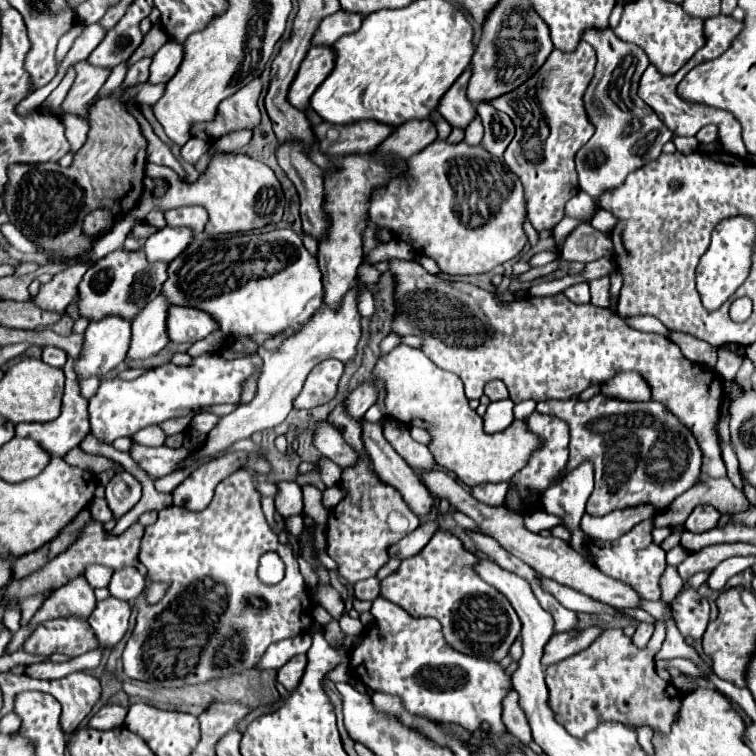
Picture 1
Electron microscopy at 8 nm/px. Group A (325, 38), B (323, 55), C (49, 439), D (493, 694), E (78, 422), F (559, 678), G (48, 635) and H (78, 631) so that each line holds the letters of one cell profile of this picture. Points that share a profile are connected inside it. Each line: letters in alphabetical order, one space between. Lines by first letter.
A
B
C E
D
F
G H

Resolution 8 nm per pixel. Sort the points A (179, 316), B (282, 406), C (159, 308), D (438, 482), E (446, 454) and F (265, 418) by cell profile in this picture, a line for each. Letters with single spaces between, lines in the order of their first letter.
A
B F
C
D
E

